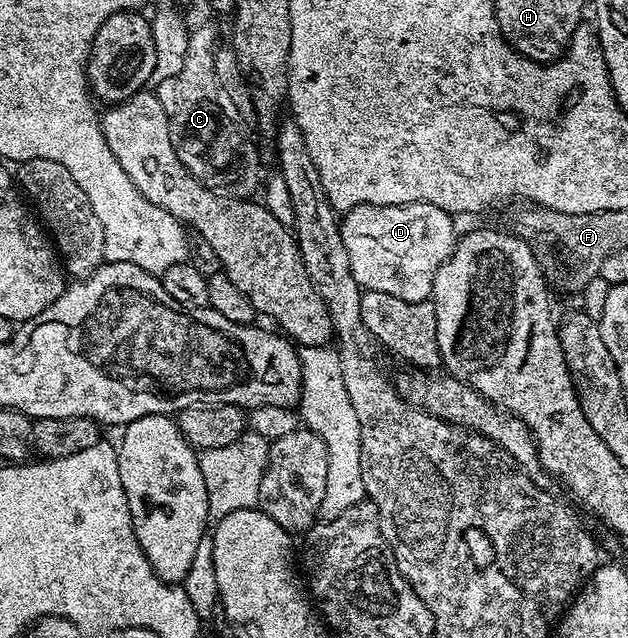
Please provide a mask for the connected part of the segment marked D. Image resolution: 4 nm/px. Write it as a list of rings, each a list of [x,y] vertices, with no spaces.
[[[362,204],[342,217],[339,225],[341,242],[345,242],[345,254],[349,254],[349,270],[360,289],[381,294],[393,294],[393,298],[405,298],[405,302],[421,302],[431,299],[433,278],[440,266],[450,258],[457,243],[457,231],[452,213],[432,204],[394,204],[373,206]]]

